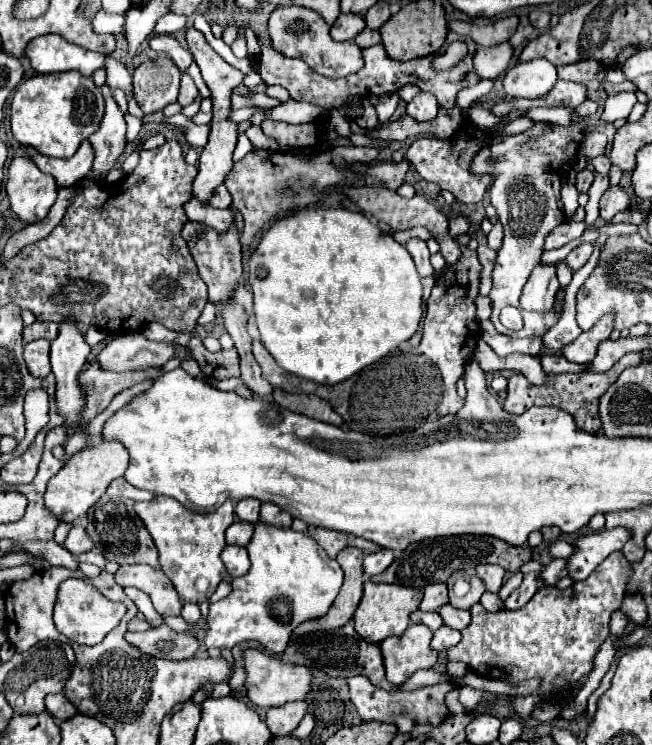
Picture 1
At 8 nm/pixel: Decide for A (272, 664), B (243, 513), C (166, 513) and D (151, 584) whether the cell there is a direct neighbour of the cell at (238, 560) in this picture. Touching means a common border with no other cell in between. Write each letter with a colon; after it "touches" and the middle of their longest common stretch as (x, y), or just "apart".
A: apart
B: apart
C: touches (223, 562)
D: apart

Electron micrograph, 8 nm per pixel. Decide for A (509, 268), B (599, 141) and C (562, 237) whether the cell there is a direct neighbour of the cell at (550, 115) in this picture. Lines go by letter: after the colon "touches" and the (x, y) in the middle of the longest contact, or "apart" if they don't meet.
A: touches (562, 124)
B: apart
C: apart

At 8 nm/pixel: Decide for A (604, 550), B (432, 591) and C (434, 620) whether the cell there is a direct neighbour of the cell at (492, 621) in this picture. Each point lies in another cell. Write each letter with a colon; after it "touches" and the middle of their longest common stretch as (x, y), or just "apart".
A: touches (597, 565)
B: apart
C: apart

